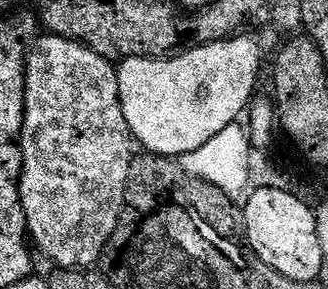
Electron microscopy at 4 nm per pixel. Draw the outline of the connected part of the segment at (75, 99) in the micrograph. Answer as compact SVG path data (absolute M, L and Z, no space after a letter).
M39 35L26 58L26 113L22 127L22 177L18 189L22 199L22 209L26 215L26 231L33 247L41 255L66 269L89 269L101 261L103 252L119 231L118 219L122 216L122 184L124 186L130 184L130 163L135 158L135 153L130 152L130 144L132 145L132 137L120 102L117 67L100 54L96 54L96 50L92 50L87 44L63 36Z

